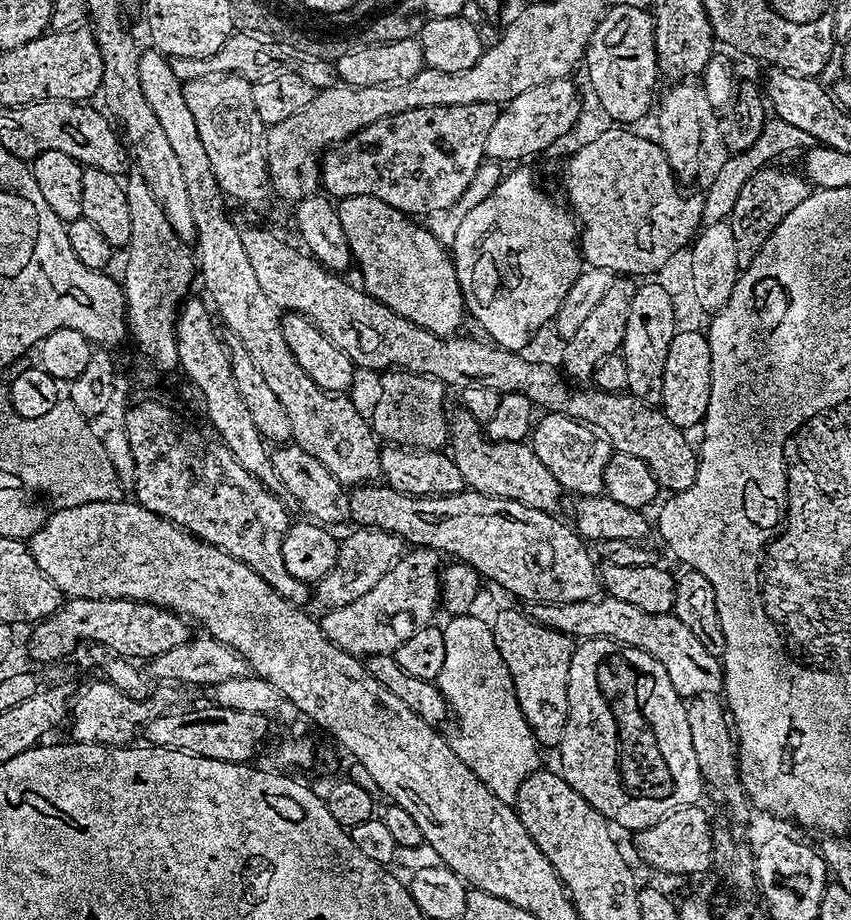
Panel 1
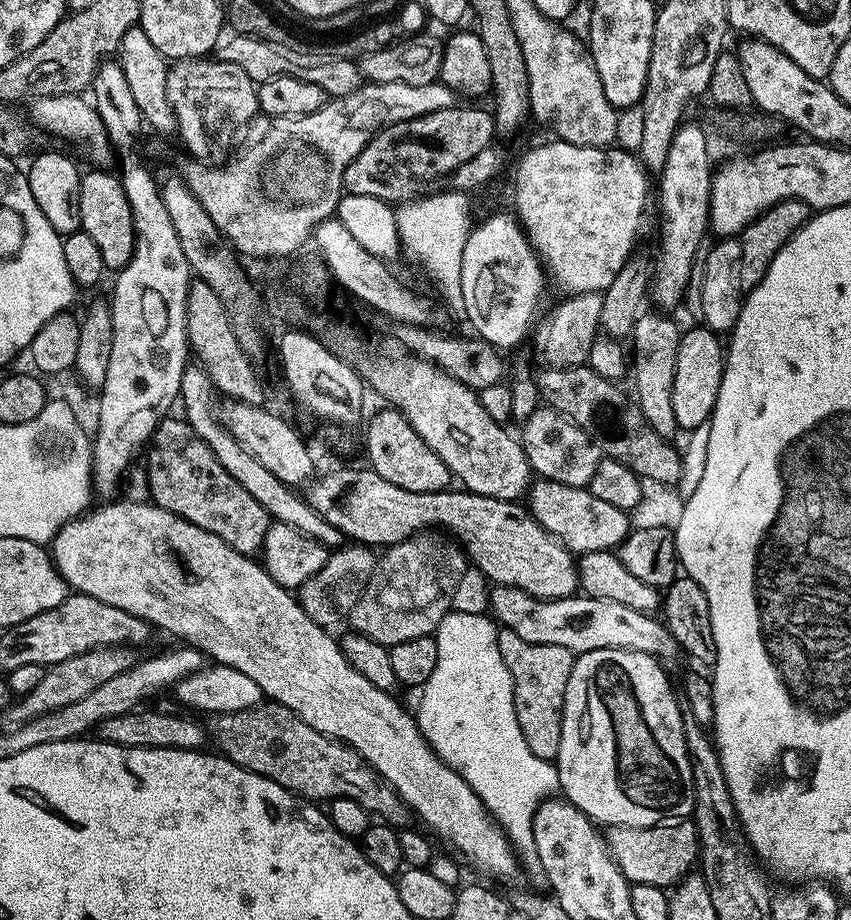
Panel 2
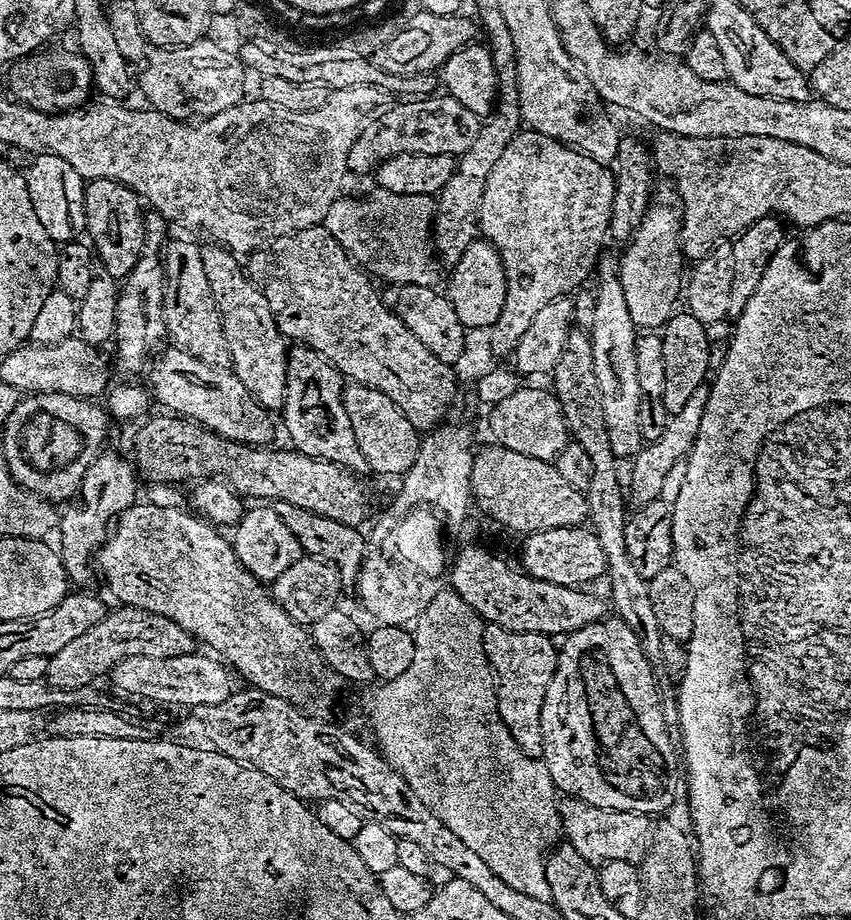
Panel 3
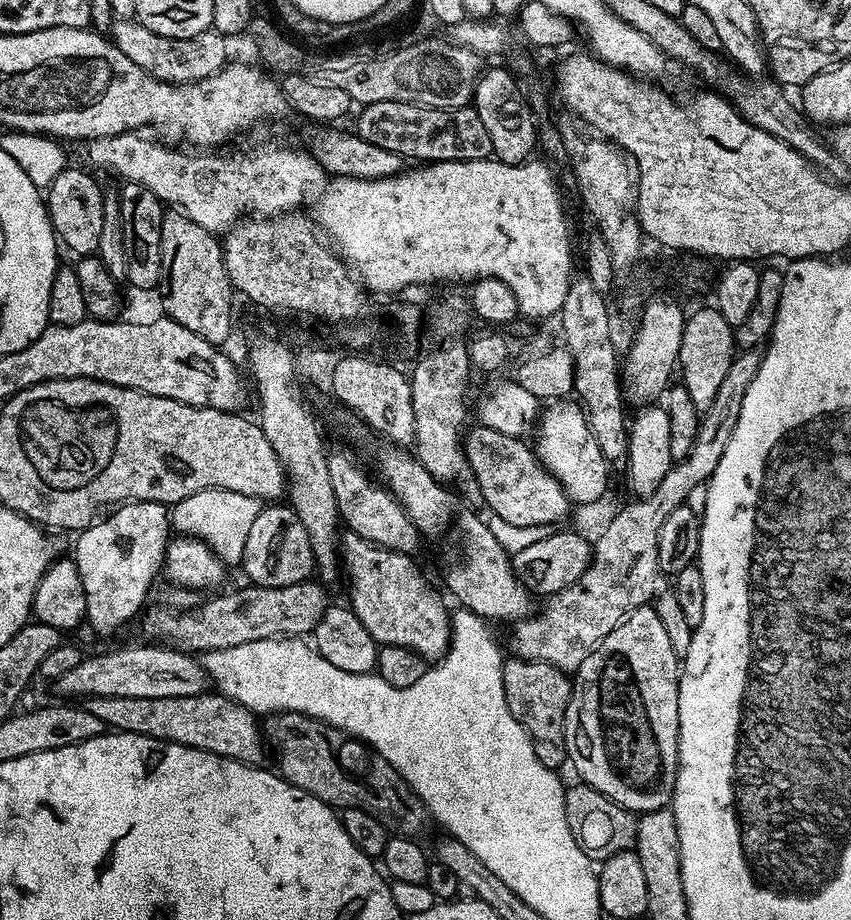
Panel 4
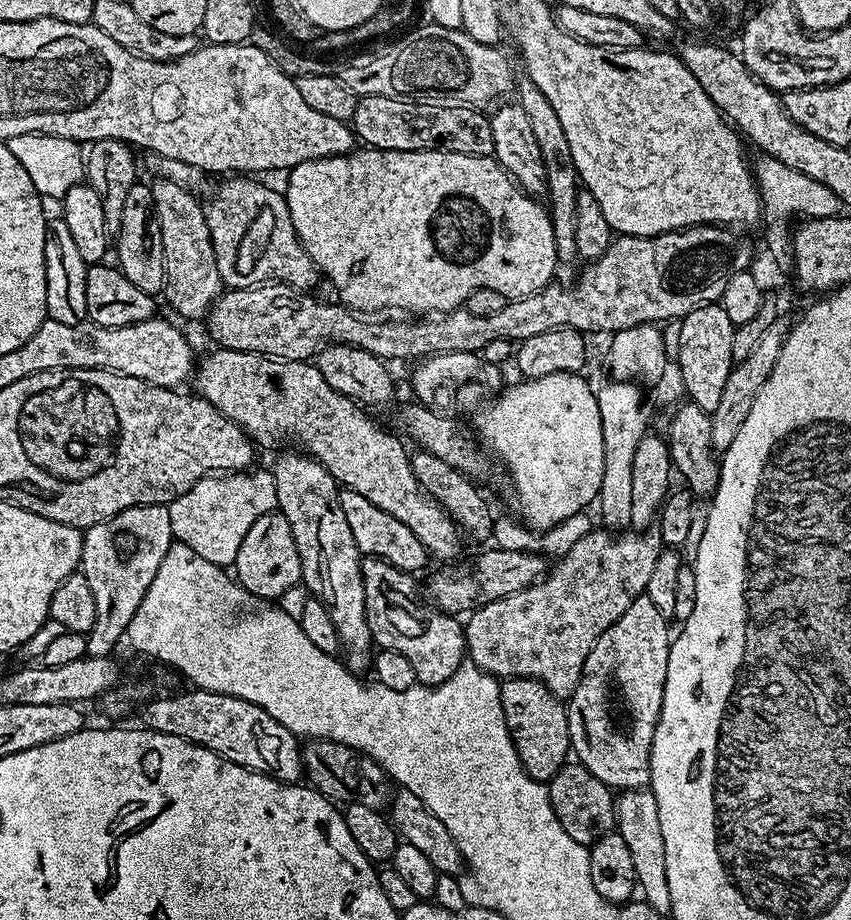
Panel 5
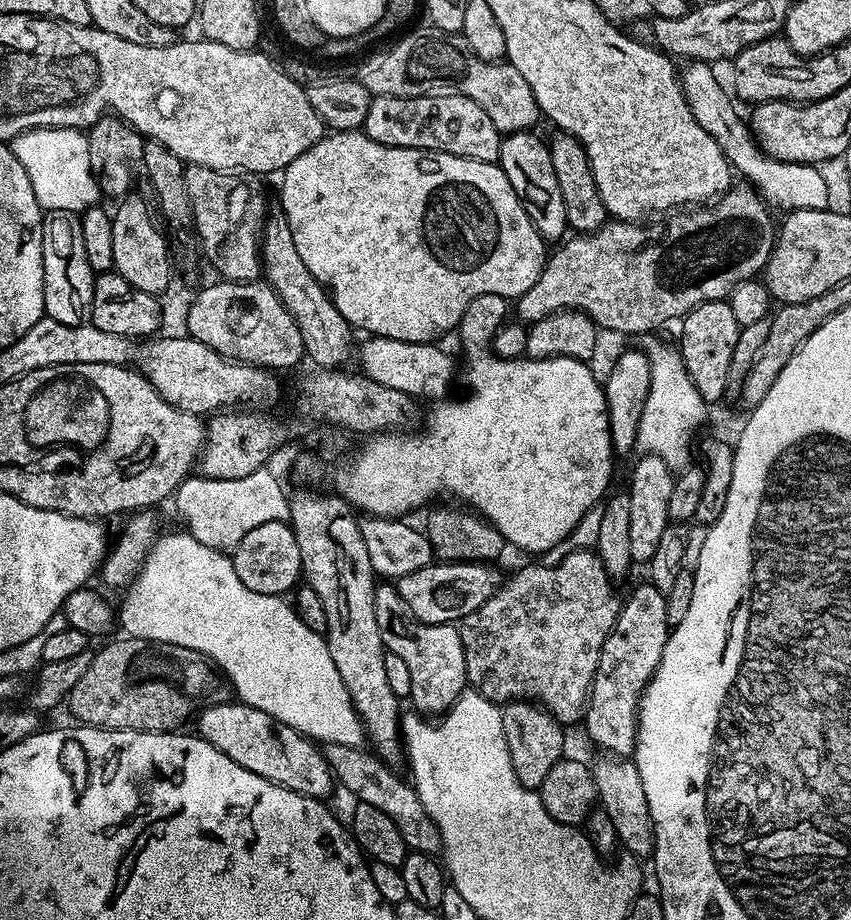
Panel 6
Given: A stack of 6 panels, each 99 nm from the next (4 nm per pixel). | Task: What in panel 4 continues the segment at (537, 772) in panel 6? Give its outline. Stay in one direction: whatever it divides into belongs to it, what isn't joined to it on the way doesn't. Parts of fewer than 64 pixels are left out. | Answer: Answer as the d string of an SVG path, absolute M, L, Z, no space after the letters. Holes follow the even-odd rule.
M505 659L502 682L506 694L506 706L510 714L526 730L538 754L542 766L556 770L560 763L568 760L566 746L566 710L570 706L573 681L569 673L558 670L541 660Z

